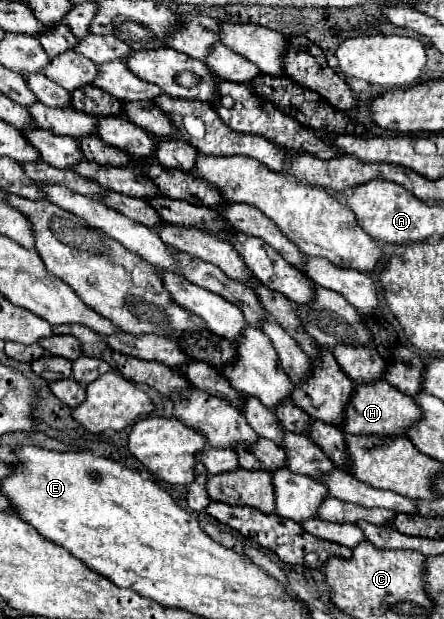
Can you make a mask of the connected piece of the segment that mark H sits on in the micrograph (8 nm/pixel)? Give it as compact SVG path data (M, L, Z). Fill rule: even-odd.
M386 380L376 382L376 386L356 386L352 394L352 402L348 404L346 410L346 420L342 430L350 434L370 434L370 436L404 436L406 430L414 424L420 422L420 406L394 386L390 386Z

